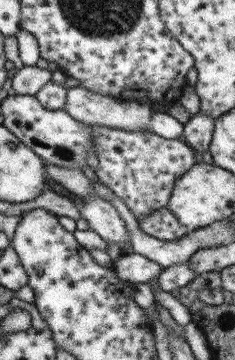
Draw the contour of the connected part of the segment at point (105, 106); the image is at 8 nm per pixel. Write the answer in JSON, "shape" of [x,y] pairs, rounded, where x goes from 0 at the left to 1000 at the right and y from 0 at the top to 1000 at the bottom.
{"shape":[[[362,242],[285,247],[277,297],[302,325],[370,347],[430,347],[523,364],[643,367],[643,297],[591,283],[489,278]]]}

